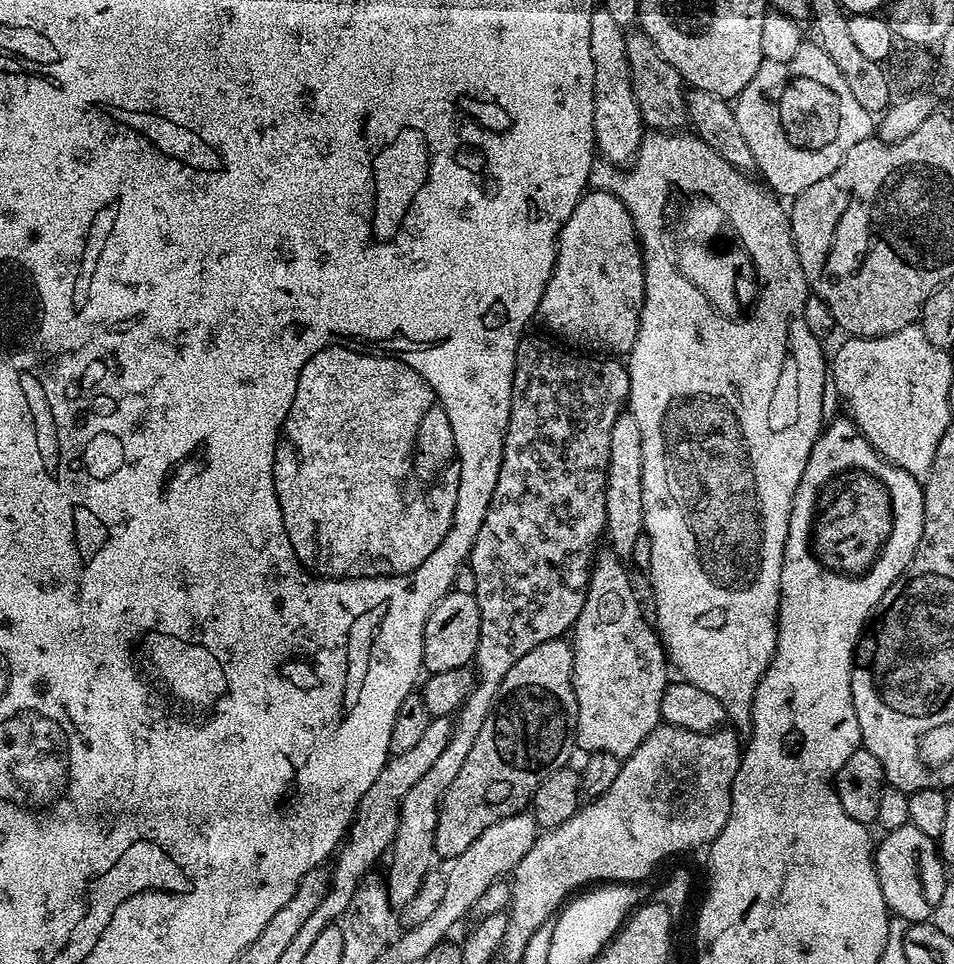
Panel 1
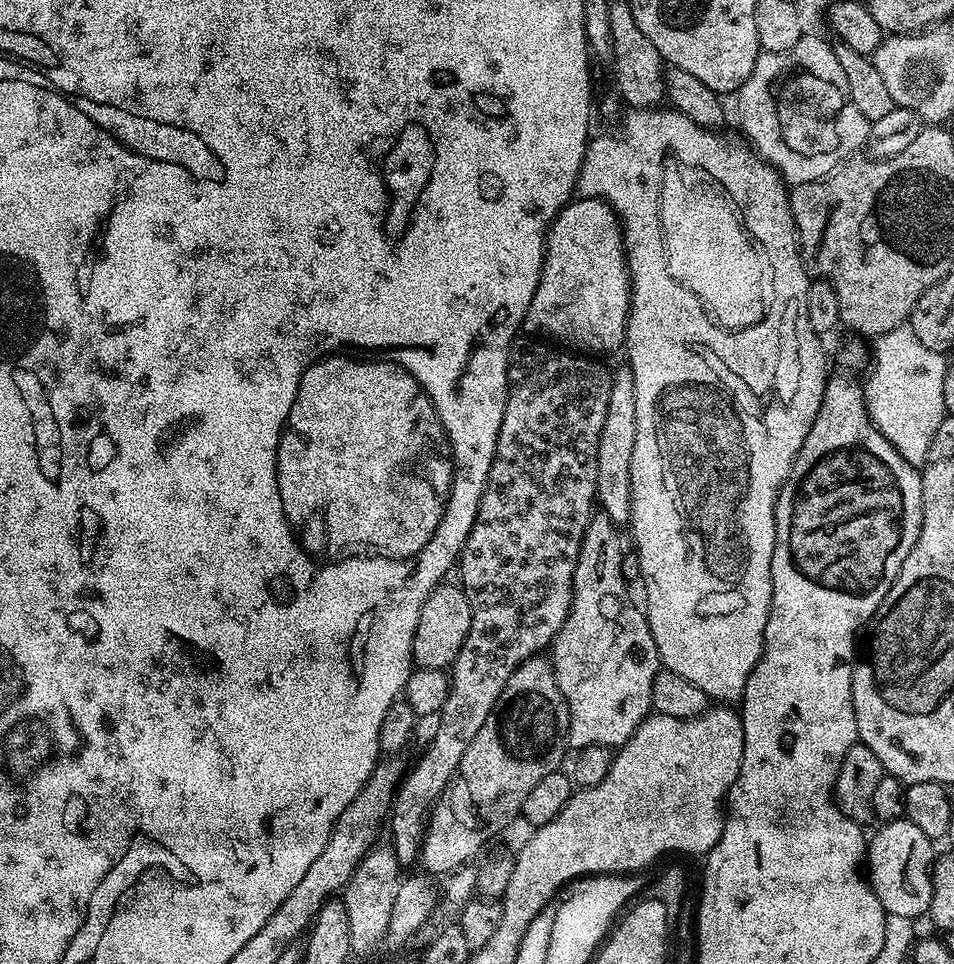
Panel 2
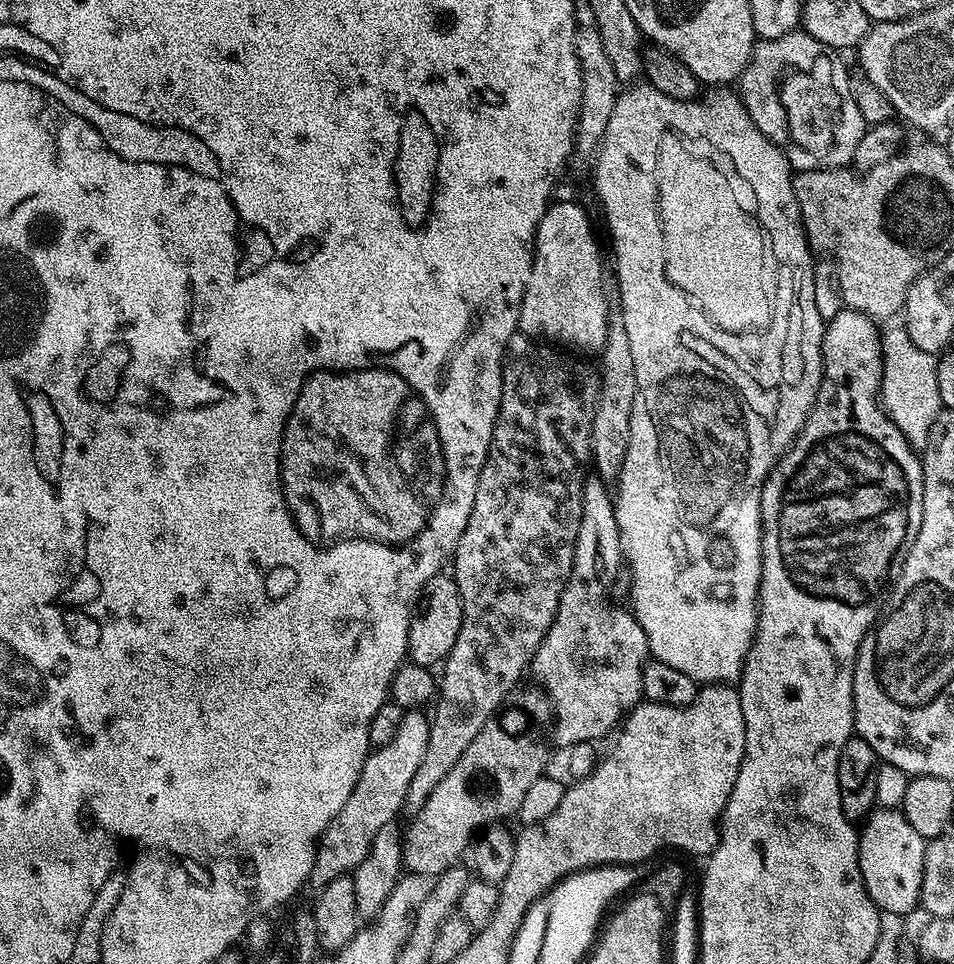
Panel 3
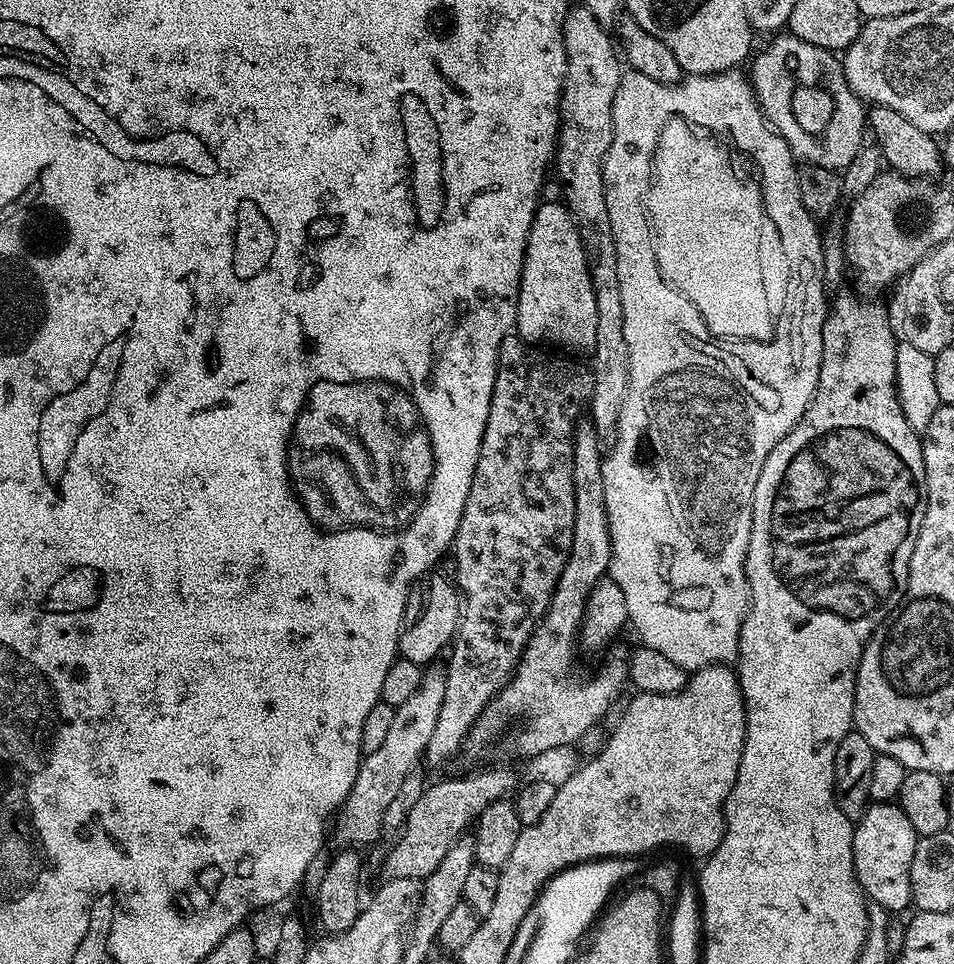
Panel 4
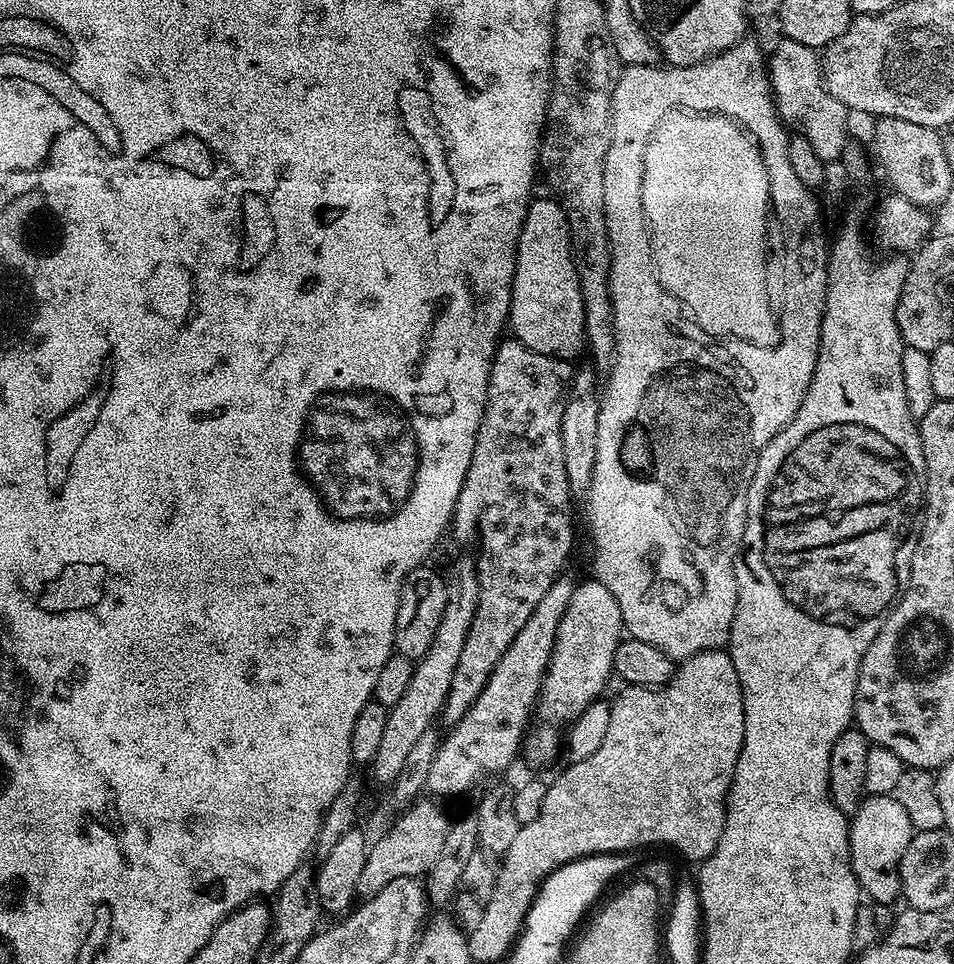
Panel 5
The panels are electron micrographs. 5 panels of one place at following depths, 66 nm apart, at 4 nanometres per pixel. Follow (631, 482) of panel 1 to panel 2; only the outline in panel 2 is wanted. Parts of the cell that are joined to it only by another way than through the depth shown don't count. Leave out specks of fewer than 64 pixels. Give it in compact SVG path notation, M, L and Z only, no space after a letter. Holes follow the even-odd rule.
M621 366L612 372L612 389L606 406L606 422L602 422L602 434L598 442L598 482L596 500L603 515L609 516L618 526L624 526L632 518L632 483L630 482L630 458L634 458L636 441L636 387L632 370Z

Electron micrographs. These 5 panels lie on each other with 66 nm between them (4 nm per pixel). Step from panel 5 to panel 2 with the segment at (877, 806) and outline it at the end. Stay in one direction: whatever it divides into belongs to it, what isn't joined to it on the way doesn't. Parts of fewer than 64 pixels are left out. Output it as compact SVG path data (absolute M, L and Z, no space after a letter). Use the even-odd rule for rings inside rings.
M906 818L889 820L879 827L866 844L866 879L885 913L902 914L902 918L915 921L923 917L930 906L934 841Z

